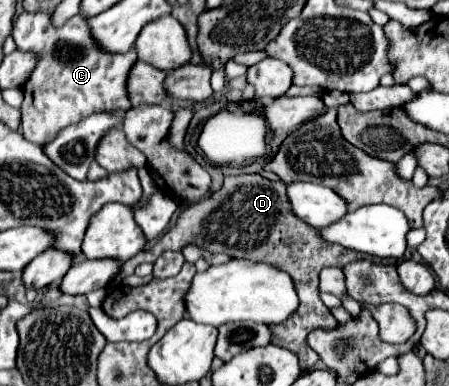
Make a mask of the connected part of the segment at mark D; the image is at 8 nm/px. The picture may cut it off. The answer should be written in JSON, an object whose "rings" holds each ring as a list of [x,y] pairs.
{"rings":[[[255,173],[255,175],[227,177],[219,191],[213,191],[207,199],[195,205],[183,207],[175,227],[169,229],[161,239],[157,239],[153,247],[143,249],[133,259],[123,263],[121,275],[115,281],[123,281],[125,275],[133,275],[135,267],[141,263],[153,263],[163,251],[167,249],[181,251],[181,247],[189,243],[195,243],[197,247],[201,245],[209,253],[223,253],[225,249],[225,253],[235,259],[245,257],[253,261],[267,261],[291,275],[301,305],[285,323],[271,327],[273,331],[271,343],[293,351],[299,357],[301,369],[311,369],[319,361],[319,355],[307,345],[307,335],[319,327],[321,329],[337,327],[337,319],[319,299],[319,291],[317,291],[319,271],[323,267],[343,267],[359,257],[369,257],[369,255],[361,255],[359,251],[349,251],[347,247],[341,247],[337,243],[333,245],[325,243],[325,239],[317,235],[317,229],[309,227],[305,221],[293,215],[283,181],[269,181]]]}

